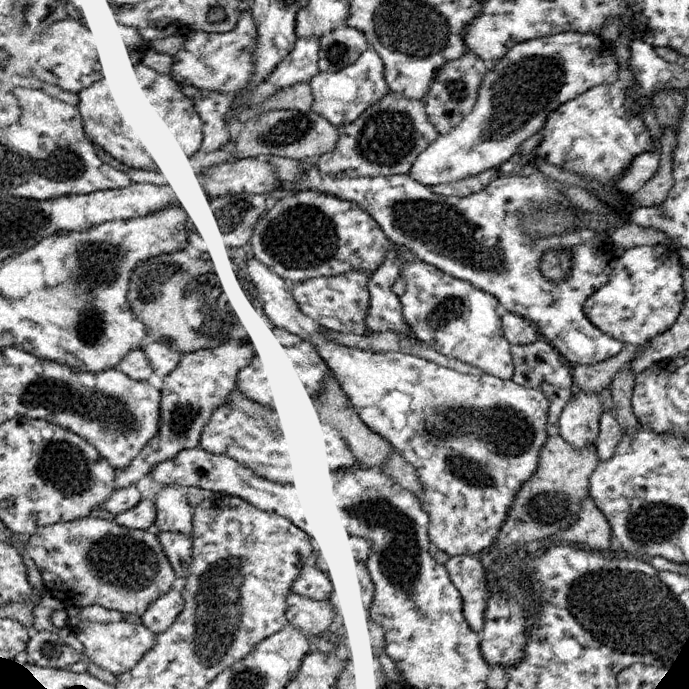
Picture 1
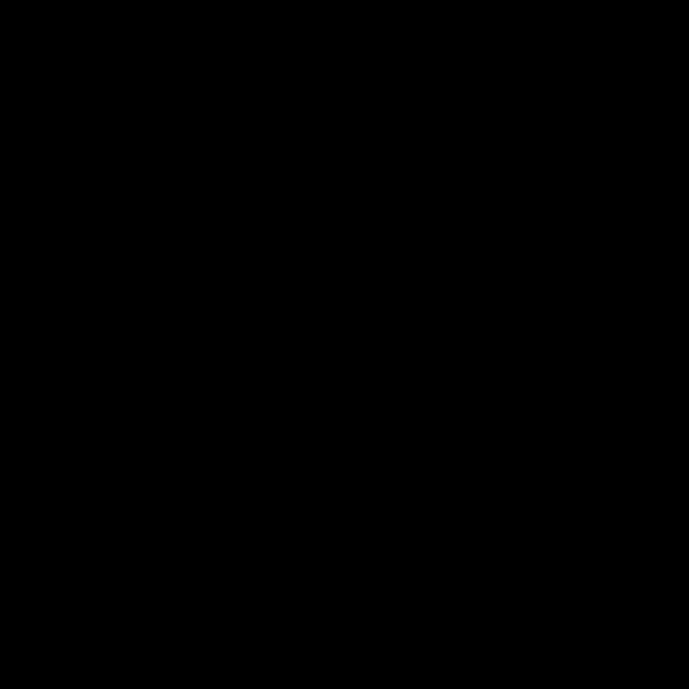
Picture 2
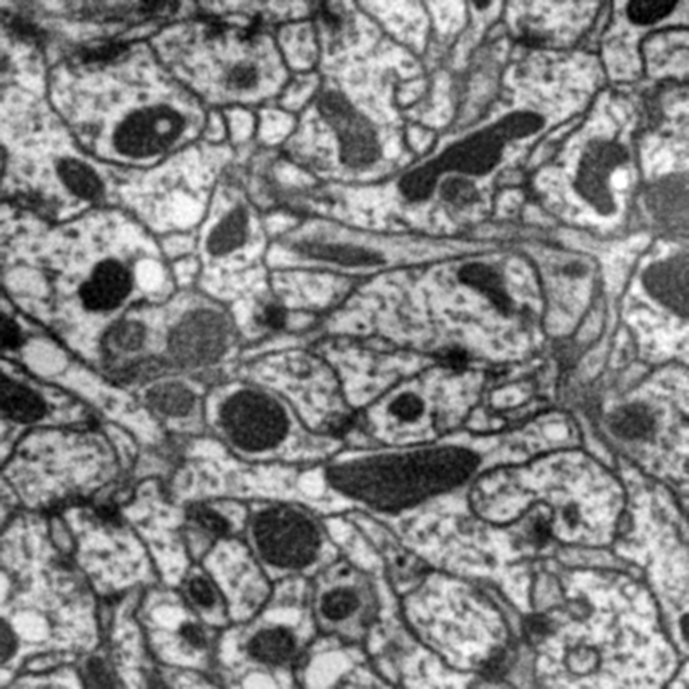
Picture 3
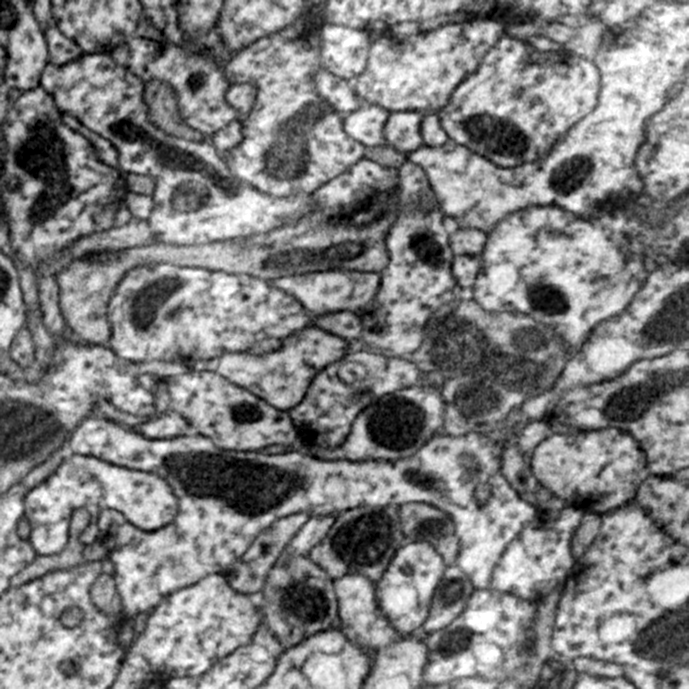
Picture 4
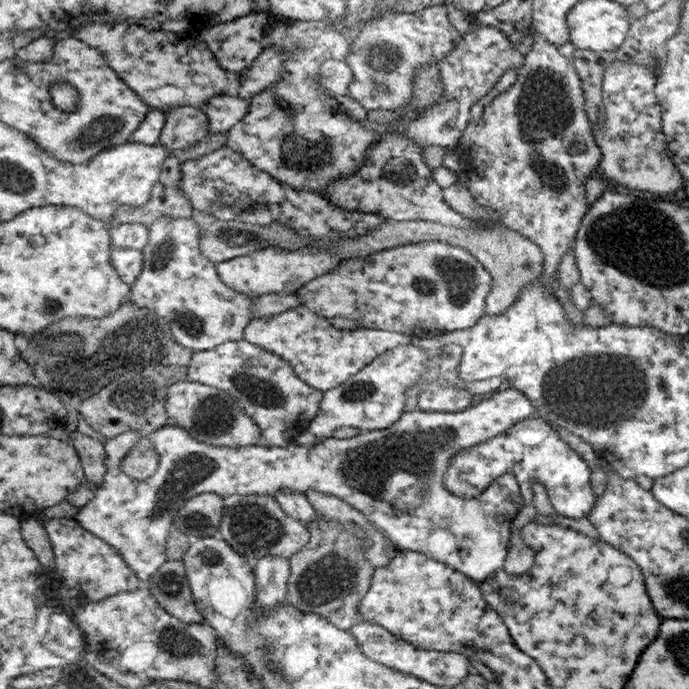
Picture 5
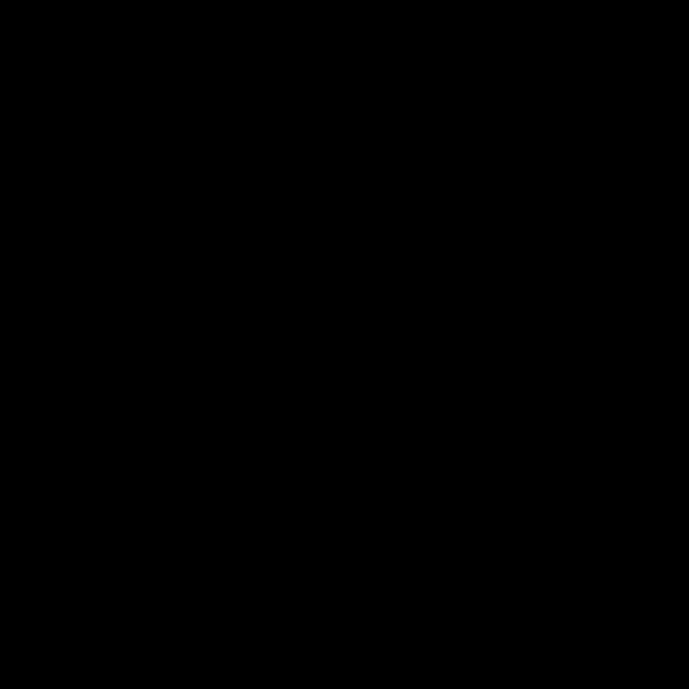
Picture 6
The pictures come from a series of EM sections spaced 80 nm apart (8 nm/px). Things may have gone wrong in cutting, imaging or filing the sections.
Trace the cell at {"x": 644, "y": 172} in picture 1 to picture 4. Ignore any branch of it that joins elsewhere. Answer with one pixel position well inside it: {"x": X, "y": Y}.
{"x": 225, "y": 499}

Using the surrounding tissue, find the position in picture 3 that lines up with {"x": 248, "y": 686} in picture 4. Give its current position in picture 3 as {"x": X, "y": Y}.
{"x": 402, "y": 681}

